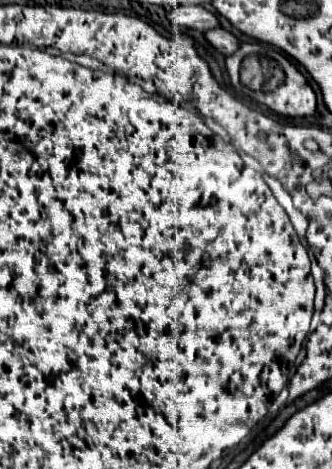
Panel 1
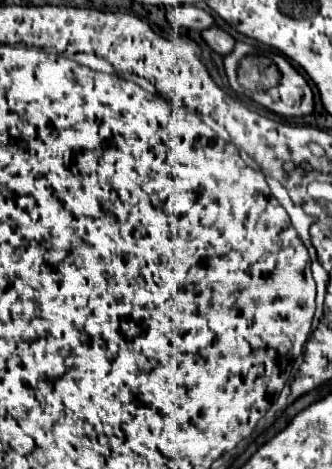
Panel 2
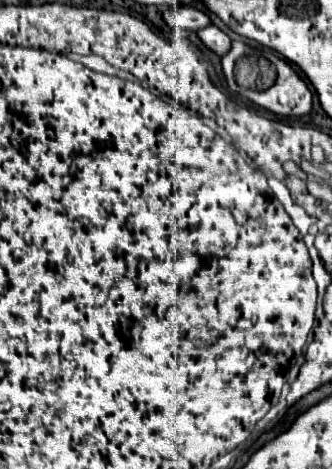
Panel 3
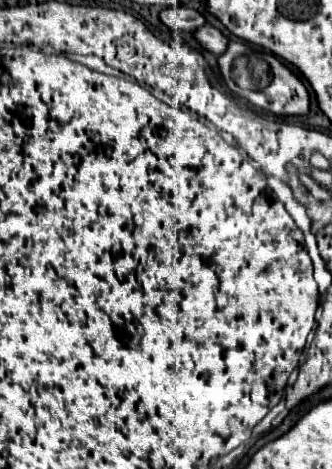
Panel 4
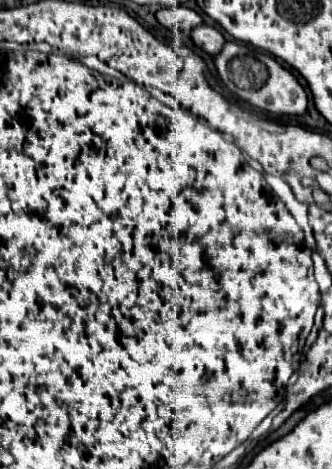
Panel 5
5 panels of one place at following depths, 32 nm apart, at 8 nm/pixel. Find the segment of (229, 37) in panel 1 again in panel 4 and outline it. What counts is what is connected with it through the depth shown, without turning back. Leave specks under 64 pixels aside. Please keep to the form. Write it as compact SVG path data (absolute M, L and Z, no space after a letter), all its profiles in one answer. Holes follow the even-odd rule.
M202 26L202 28L198 28L196 32L194 32L194 38L198 40L198 44L202 46L202 48L206 48L208 52L212 52L212 54L216 54L216 56L220 56L224 50L226 50L226 44L228 44L228 38L218 30L218 28L214 28L214 26Z

